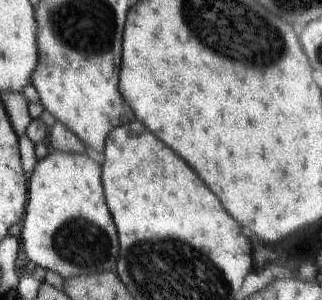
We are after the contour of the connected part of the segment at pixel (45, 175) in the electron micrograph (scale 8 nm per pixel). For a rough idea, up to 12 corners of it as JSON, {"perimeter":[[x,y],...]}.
{"perimeter":[[56,151],[18,239],[64,279],[115,272],[102,165]]}

